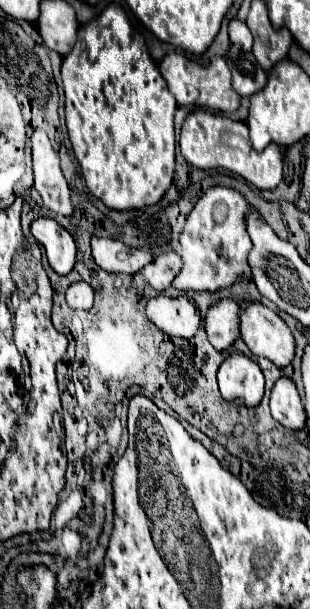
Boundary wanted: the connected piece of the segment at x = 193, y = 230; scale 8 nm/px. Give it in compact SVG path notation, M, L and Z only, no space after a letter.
M217 185L203 193L203 197L195 203L191 213L187 215L185 227L179 237L183 267L173 279L175 289L217 291L237 281L251 279L251 269L247 263L247 255L251 251L251 239L245 233L245 223L243 223L247 211L249 203L245 201L245 197L231 187Z

